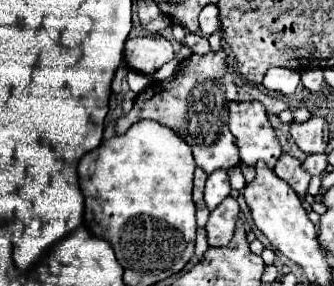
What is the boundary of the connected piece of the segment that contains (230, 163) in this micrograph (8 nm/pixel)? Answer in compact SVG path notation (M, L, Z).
M221 49L207 55L189 55L177 65L173 77L165 81L153 81L143 93L135 97L133 109L123 113L117 121L117 135L123 135L133 123L141 119L153 119L173 129L191 147L195 163L207 175L217 169L231 169L239 165L239 157L237 145L233 145L233 135L227 127L229 113L225 113L225 103L229 101L239 101L239 95L233 75L225 65L225 51Z

